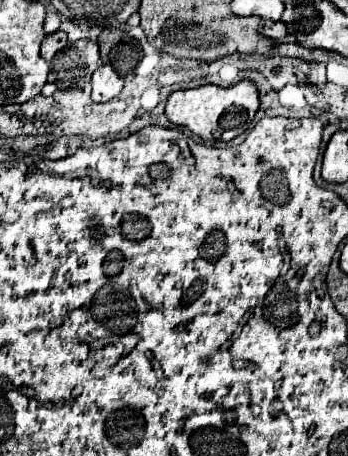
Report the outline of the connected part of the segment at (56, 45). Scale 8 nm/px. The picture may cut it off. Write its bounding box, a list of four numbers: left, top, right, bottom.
[41,31,67,59]

